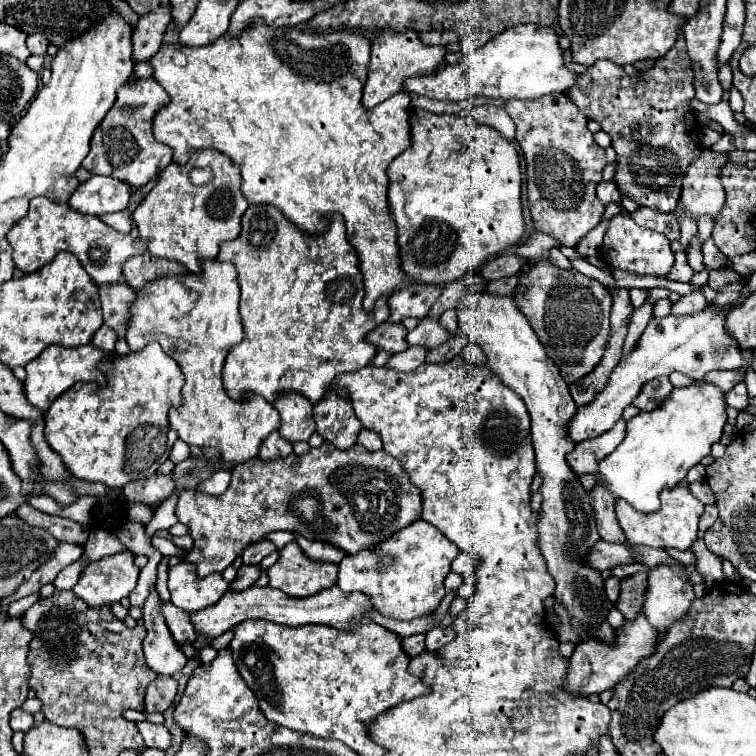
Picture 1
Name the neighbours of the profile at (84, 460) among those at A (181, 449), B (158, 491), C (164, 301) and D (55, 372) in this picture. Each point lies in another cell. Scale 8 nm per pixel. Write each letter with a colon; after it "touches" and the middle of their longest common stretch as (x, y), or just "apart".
A: touches (172, 448)
B: touches (139, 478)
C: touches (181, 387)
D: touches (84, 381)

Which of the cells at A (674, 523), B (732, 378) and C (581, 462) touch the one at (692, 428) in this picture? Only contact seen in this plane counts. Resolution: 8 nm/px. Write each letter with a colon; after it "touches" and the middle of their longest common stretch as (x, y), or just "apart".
A: touches (658, 497)
B: touches (714, 384)
C: touches (614, 448)

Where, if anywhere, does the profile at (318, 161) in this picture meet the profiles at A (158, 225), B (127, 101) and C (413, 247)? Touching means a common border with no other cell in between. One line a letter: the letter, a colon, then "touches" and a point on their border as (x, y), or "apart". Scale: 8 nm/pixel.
A: touches (240, 175)
B: touches (154, 116)
C: touches (387, 198)

